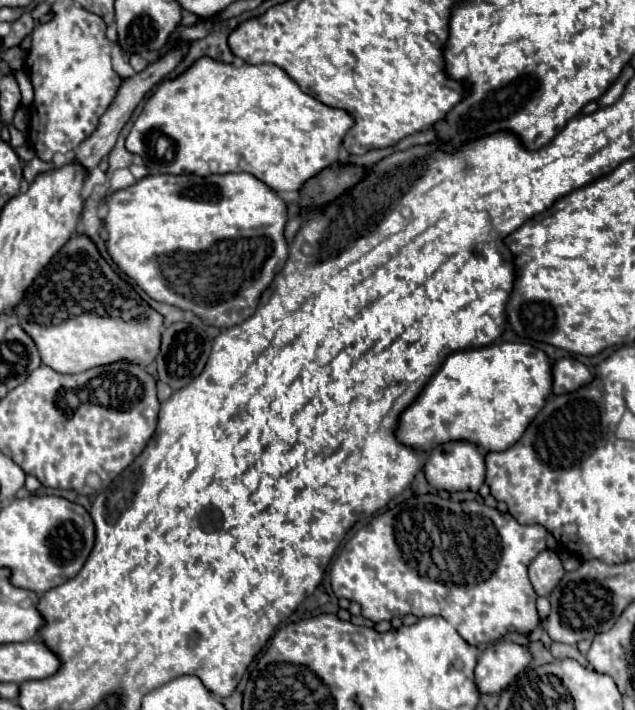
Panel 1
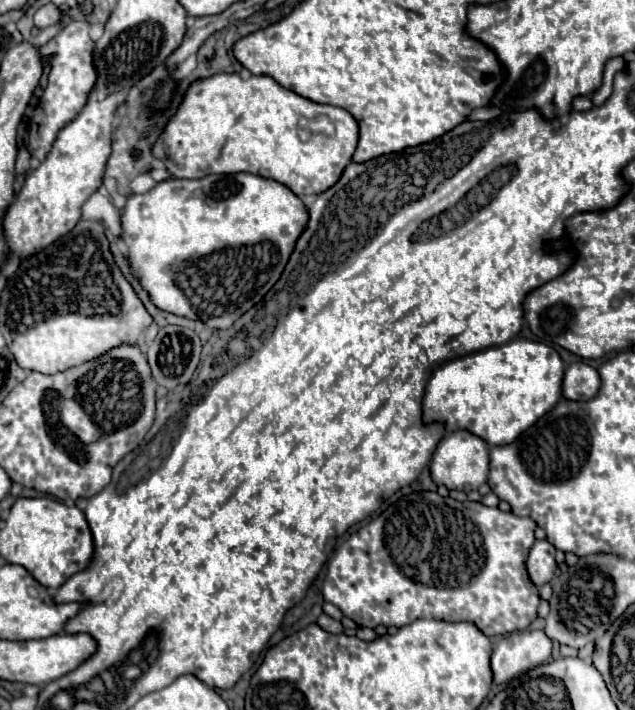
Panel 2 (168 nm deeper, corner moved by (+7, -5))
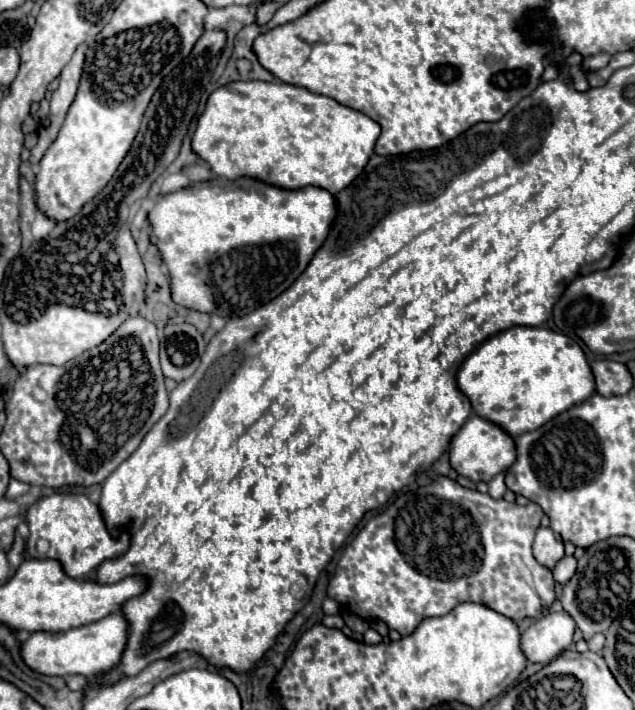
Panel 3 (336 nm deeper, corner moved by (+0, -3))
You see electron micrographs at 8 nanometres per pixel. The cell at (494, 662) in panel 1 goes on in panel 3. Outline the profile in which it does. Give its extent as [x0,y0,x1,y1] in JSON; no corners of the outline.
[521,611,577,663]

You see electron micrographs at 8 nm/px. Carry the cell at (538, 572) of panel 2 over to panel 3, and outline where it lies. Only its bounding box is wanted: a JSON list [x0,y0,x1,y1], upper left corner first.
[533,527,565,569]

